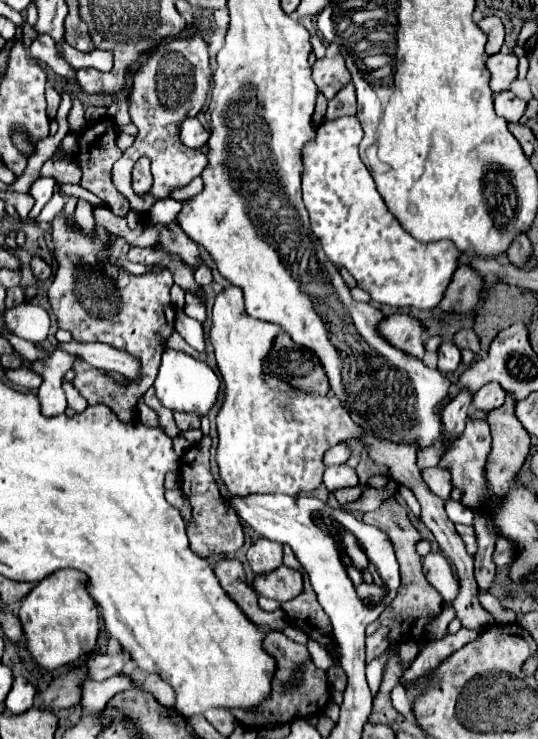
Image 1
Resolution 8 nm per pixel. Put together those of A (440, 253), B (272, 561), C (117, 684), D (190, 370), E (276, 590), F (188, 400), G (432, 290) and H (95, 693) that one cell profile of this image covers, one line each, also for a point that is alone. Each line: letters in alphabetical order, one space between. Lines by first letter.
A G
B
C H
D F
E

